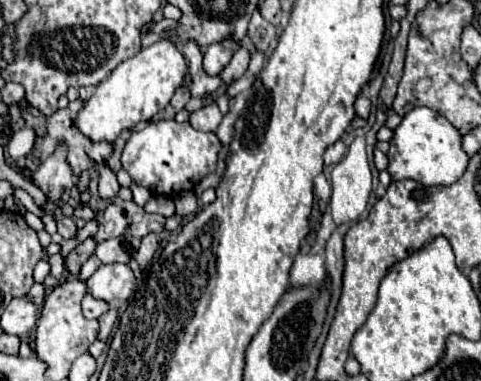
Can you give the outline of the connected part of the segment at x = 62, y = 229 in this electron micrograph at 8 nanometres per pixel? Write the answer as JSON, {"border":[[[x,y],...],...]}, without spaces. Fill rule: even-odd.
{"border":[[[58,216],[56,224],[58,224],[58,234],[60,234],[64,240],[74,238],[74,234],[76,234],[76,224],[74,224],[74,220],[64,218],[64,216]]]}

